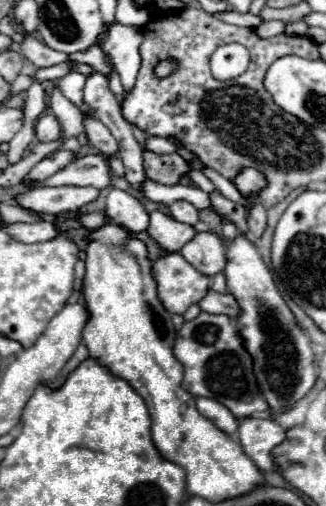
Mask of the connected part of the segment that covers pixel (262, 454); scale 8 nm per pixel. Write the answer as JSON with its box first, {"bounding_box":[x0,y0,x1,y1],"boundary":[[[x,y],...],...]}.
{"bounding_box":[239,418,285,472],"boundary":[[[245,418],[239,424],[239,436],[245,454],[263,472],[277,472],[277,462],[273,462],[273,446],[279,446],[285,440],[285,428],[273,420]]]}

